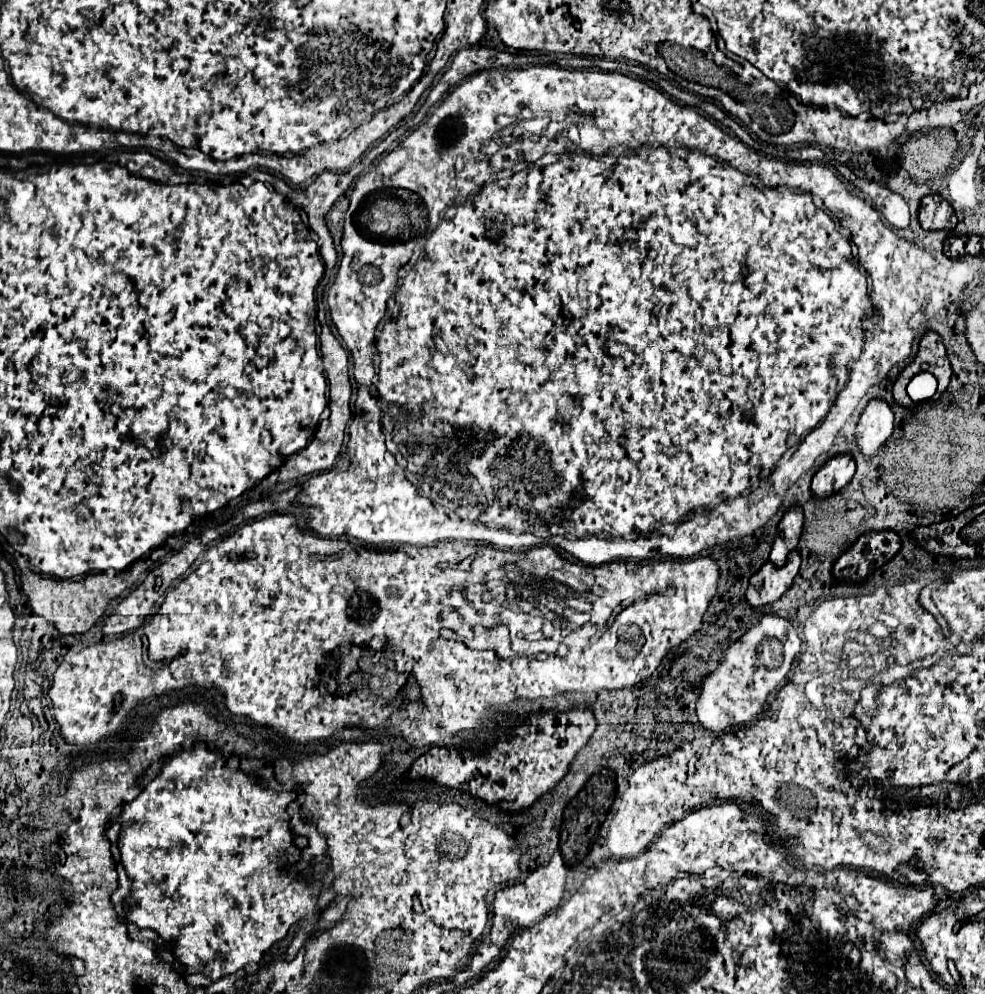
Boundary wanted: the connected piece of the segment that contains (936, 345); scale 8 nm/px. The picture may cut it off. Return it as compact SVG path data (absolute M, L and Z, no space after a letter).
M928 331L924 335L924 339L920 341L920 351L918 351L916 359L898 375L898 379L894 383L894 401L898 405L902 405L902 407L912 405L910 397L906 395L906 385L914 375L918 375L922 371L928 371L938 379L938 393L942 393L948 387L952 369L950 369L948 357L946 357L946 349L942 345L942 337L934 331Z

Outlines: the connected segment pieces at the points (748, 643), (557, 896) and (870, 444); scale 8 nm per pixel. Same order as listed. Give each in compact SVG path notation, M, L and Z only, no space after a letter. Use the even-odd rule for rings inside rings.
M766 615L758 625L748 629L720 661L718 669L702 683L702 693L696 705L698 719L704 729L720 735L738 725L754 721L762 715L768 695L786 681L796 655L800 653L800 637L790 621Z
M556 851L550 859L550 863L546 867L540 867L536 871L532 871L526 881L507 886L499 890L495 894L492 902L492 925L489 932L490 936L486 936L476 949L476 953L472 956L467 967L471 969L474 976L483 972L487 966L500 955L500 951L506 947L508 939L524 927L534 925L536 921L542 921L550 911L554 911L560 901L562 901L562 893L564 893L564 885L566 885L566 871L568 867L564 865L560 853Z
M870 401L864 409L858 427L856 443L866 457L874 457L894 433L894 413L884 401Z

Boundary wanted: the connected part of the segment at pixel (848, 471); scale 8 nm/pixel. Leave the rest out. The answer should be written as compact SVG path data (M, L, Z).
M836 455L812 477L812 495L818 499L832 497L842 487L846 487L856 471L854 459L846 455Z

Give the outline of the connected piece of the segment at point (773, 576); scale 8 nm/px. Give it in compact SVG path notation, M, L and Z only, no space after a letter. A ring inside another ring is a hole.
M798 551L790 553L784 567L774 567L772 563L762 565L762 569L750 577L750 585L746 591L748 603L752 607L758 607L778 601L792 587L798 569L800 569Z

